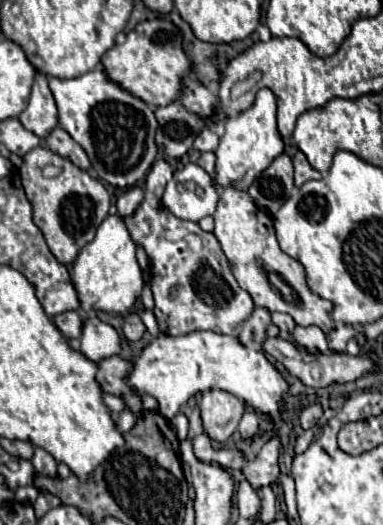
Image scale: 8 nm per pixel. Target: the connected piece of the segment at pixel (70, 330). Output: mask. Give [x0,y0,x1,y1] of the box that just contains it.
[54,310,82,340]

